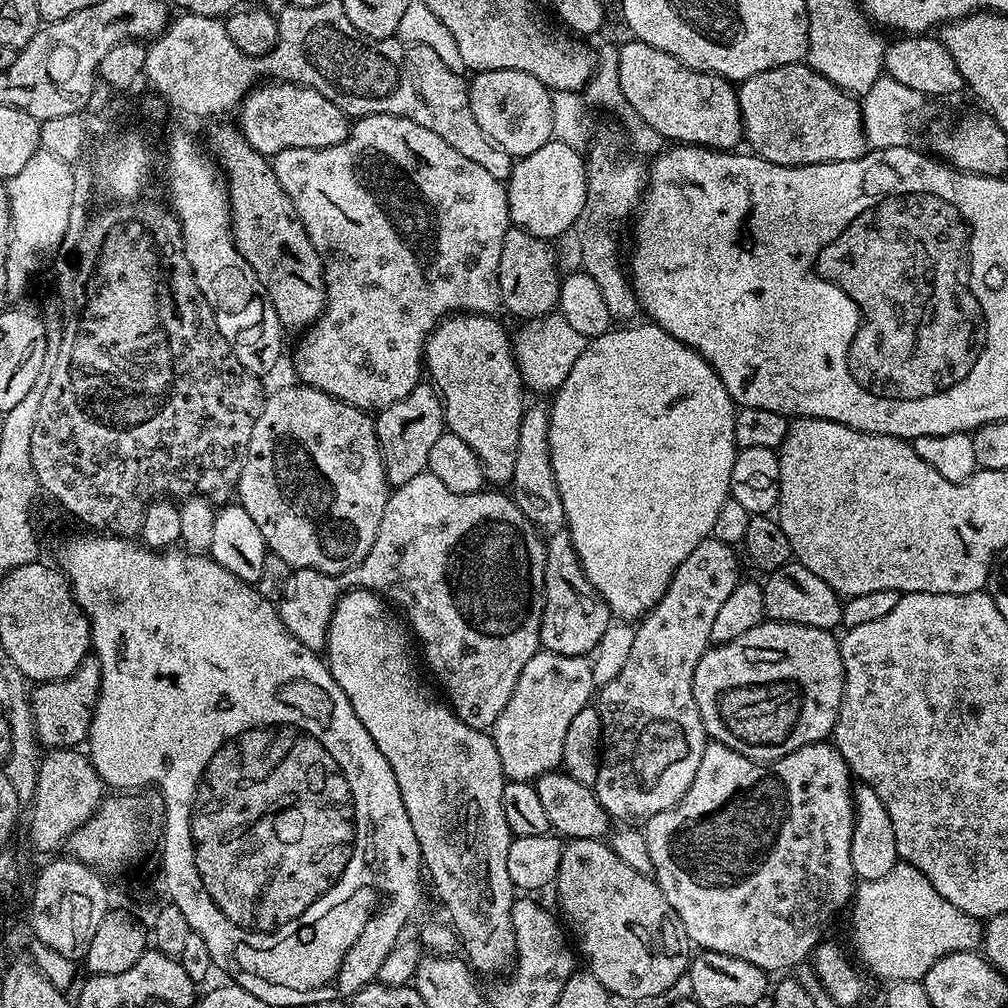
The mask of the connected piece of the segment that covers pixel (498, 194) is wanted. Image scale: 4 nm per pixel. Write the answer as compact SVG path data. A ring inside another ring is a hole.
M390 114L361 116L349 127L348 137L338 146L329 148L284 148L271 157L270 163L282 190L294 202L298 218L314 246L314 250L324 263L324 312L303 333L300 345L296 348L296 372L299 383L309 388L321 388L326 394L338 398L344 404L365 410L379 410L402 402L410 390L414 390L422 380L424 368L424 344L445 316L478 312L492 314L501 307L500 287L498 286L498 258L502 258L502 238L510 226L508 219L508 189L505 181L494 178L478 162L462 158L450 142L442 142L434 130L410 122L410 118L398 118Z

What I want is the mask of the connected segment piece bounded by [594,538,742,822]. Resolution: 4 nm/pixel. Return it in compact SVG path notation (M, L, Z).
M711 538L702 541L694 550L690 550L690 558L686 558L686 562L682 562L682 566L678 566L666 594L662 594L662 598L648 611L647 616L635 625L635 628L637 627L636 633L633 634L632 645L629 646L628 653L624 656L624 665L617 670L616 677L613 680L605 682L604 689L601 692L599 689L598 699L595 701L594 707L600 714L602 747L600 750L600 769L598 770L594 791L598 802L605 808L608 815L617 821L618 819L620 819L620 822L647 821L648 817L658 814L662 810L668 810L677 804L686 794L686 790L690 790L690 782L694 782L694 774L698 772L698 762L702 762L702 754L706 743L704 723L698 714L698 702L694 702L694 694L692 693L694 670L698 670L698 662L702 658L702 654L707 652L712 644L710 629L714 623L714 617L718 615L718 606L722 606L722 602L726 602L726 598L730 598L734 586L740 583L742 579L740 564L736 561L736 551L737 549L733 545L723 544Z

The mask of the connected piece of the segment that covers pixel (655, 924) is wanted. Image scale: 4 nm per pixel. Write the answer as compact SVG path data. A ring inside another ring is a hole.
M571 839L564 844L559 873L554 889L564 912L563 919L575 940L577 951L587 957L585 967L598 978L609 995L617 999L644 1000L654 998L670 989L687 973L692 944L677 911L670 906L655 881L623 862L614 854L611 845L594 839Z

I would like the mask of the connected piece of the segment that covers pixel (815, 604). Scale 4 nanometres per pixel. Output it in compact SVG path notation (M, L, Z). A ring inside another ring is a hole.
M795 562L783 564L778 570L767 573L762 580L764 615L769 621L782 624L801 624L811 628L836 630L844 619L844 606L840 593L834 591L818 574L806 570Z

